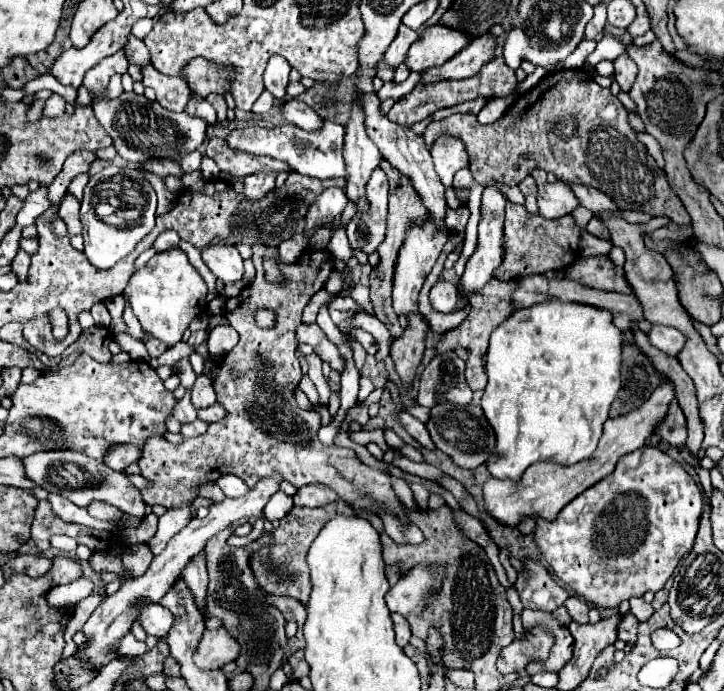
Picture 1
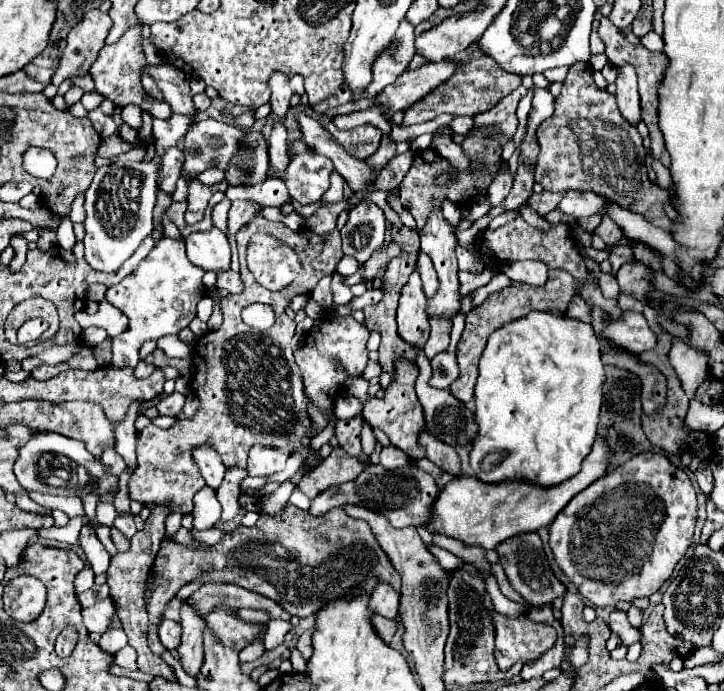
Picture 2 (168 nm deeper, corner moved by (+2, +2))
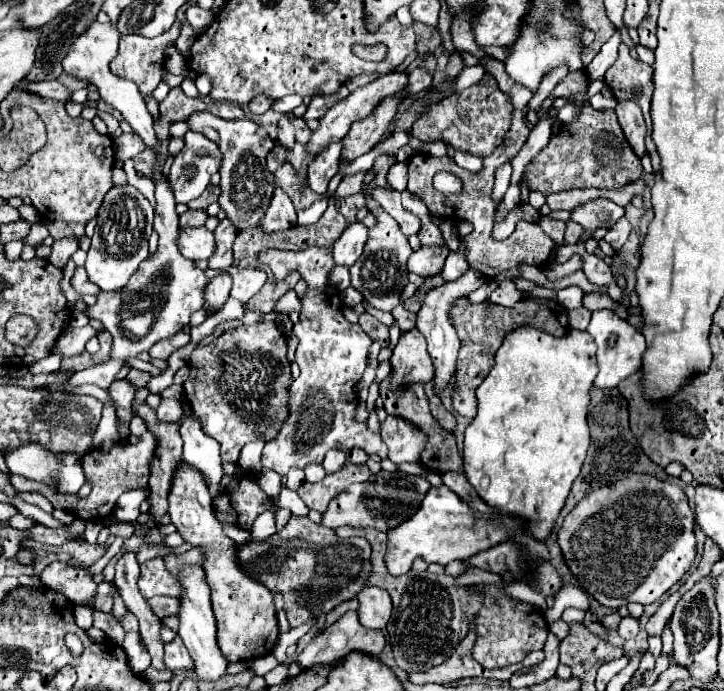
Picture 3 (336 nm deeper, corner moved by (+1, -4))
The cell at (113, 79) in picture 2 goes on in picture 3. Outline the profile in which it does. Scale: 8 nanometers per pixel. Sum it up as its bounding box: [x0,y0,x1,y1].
[111,20,179,96]

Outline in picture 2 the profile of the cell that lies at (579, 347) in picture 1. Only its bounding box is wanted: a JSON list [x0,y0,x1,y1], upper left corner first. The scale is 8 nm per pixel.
[470,312,604,486]

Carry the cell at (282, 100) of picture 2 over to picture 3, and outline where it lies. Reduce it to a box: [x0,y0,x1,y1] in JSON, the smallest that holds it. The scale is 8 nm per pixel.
[277,116,295,146]

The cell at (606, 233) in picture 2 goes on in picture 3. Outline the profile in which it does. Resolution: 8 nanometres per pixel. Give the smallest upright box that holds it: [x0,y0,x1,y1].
[605,218,631,252]

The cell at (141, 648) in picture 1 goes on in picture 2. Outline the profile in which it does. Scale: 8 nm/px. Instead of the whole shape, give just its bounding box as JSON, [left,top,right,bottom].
[100,628,128,654]

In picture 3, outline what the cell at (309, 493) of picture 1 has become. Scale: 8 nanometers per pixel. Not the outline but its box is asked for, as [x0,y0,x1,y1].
[321,472,431,530]

